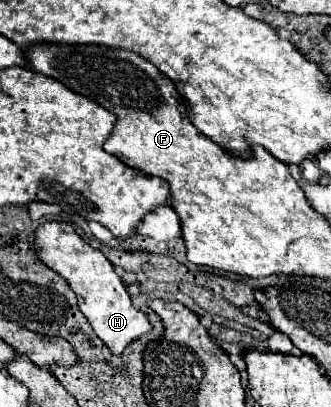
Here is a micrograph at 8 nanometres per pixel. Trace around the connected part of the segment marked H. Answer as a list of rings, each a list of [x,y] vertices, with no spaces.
[[[58,222],[40,224],[36,230],[36,250],[46,266],[50,266],[52,270],[56,270],[60,276],[66,278],[66,282],[78,296],[78,306],[82,314],[88,318],[98,338],[116,356],[120,356],[128,344],[152,332],[148,316],[142,310],[134,308],[132,298],[126,286],[122,284],[120,276],[116,274],[114,266],[110,264],[110,260],[100,250],[84,242],[70,224],[58,224]]]

